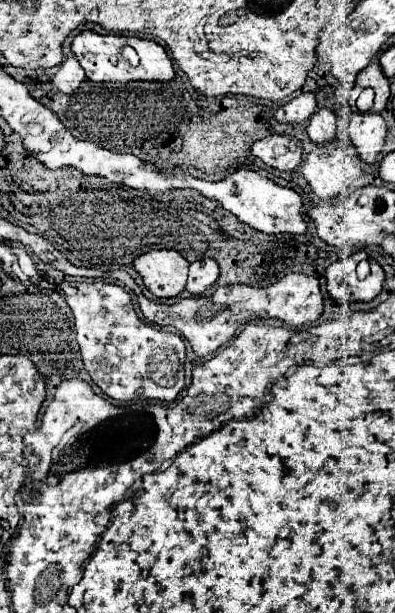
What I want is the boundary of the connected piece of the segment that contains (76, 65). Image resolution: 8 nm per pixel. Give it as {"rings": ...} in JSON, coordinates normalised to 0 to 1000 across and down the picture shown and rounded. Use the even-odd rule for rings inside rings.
{"rings":[[[177,88],[177,91],[167,91],[167,98],[152,104],[147,117],[137,121],[132,137],[152,150],[187,150],[213,127],[218,124],[213,124],[213,114],[203,111],[203,101]]]}

